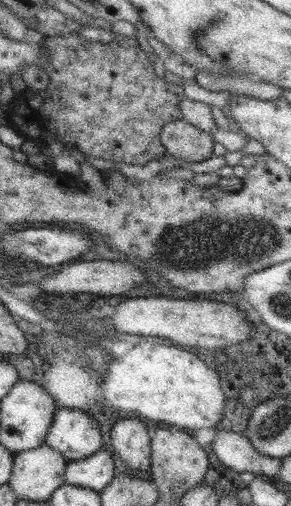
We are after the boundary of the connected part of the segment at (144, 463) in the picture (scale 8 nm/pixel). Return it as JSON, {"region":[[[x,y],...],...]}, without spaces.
{"region":[[[119,420],[115,424],[115,428],[111,430],[112,448],[119,454],[119,458],[129,466],[133,471],[144,472],[151,466],[152,463],[152,448],[151,448],[151,430],[152,427],[145,428],[145,424],[141,420]]]}

